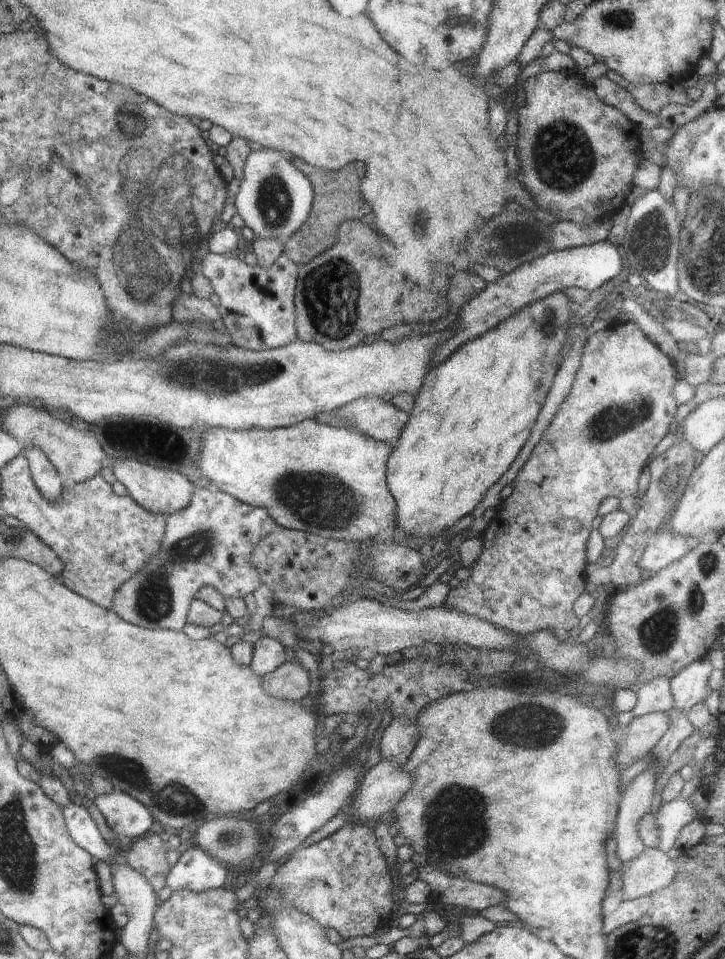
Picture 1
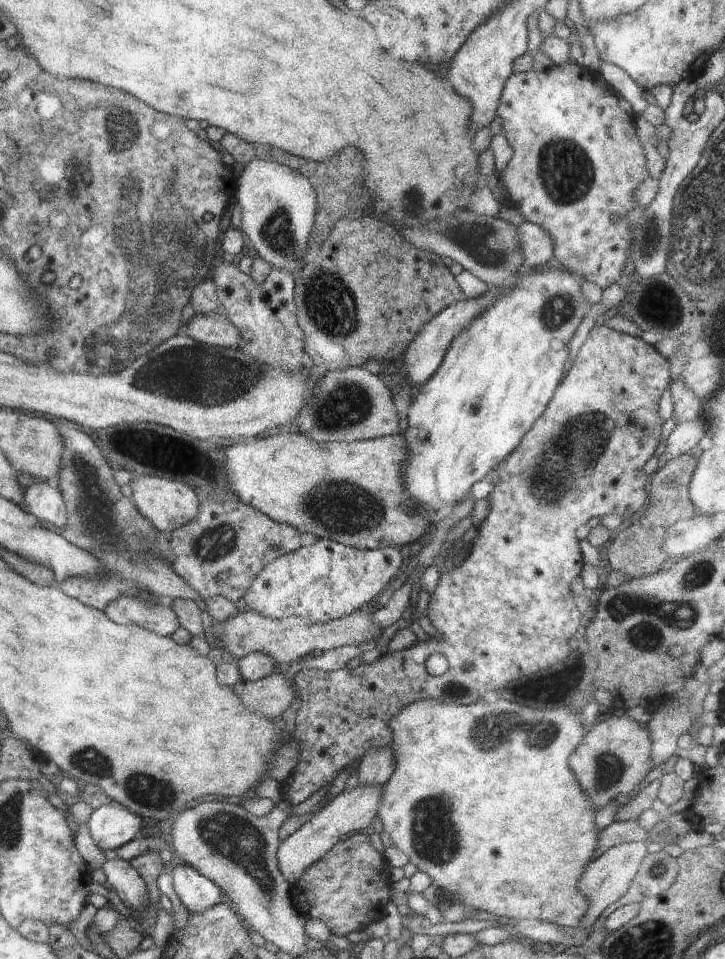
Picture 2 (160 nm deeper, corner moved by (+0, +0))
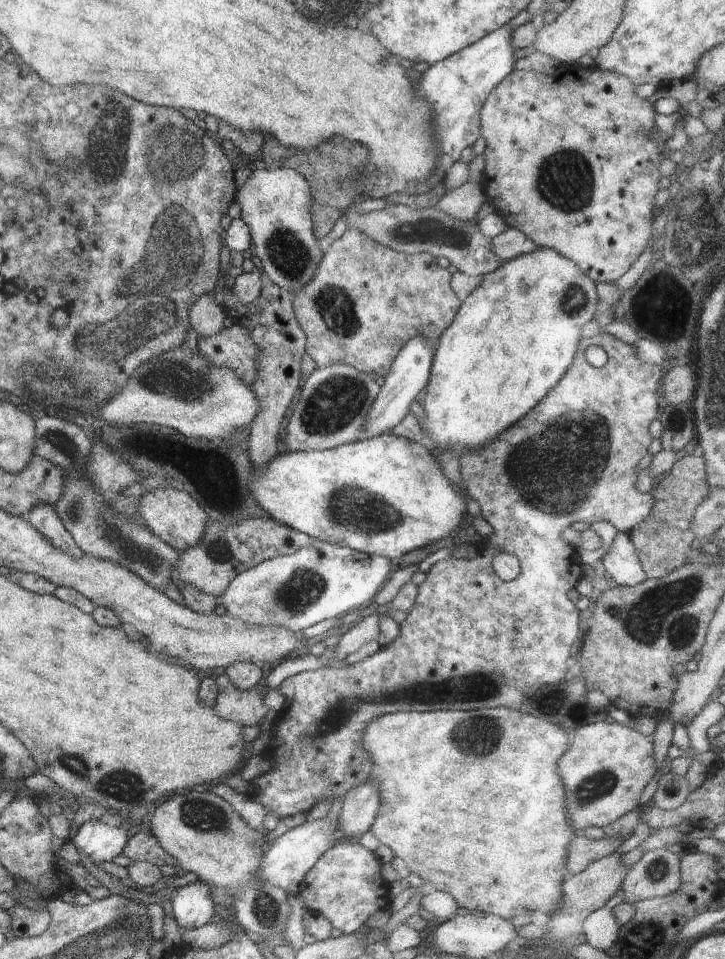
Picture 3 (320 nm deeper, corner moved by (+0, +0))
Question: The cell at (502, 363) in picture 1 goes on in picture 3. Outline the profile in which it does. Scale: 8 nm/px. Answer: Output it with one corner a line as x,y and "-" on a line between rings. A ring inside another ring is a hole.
538,247
530,254
502,262
500,268
490,272
462,301
435,349
420,422
427,447
435,451
436,444
450,444
459,459
472,450
485,450
502,430
520,422
572,366
582,326
595,318
598,304
595,283
572,260
550,248

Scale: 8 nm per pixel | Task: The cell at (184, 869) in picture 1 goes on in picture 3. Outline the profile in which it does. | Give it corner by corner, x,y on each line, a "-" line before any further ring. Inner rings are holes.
194,882
172,893
174,918
184,928
201,928
215,921
215,903
207,883

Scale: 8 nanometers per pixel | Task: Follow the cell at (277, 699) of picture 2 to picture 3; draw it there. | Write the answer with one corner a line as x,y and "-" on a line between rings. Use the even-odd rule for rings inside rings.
224,670
216,672
215,680
218,684
218,696
213,708
220,718
240,722
244,726
253,726
258,725
269,712
269,708
264,704
264,694
256,688
235,688

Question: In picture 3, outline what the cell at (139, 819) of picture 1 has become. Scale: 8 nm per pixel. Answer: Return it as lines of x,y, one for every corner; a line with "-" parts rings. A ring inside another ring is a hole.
91,819
90,821
82,824
81,828
78,830
78,833
73,840
76,849
79,850
80,854
86,854
90,861
95,864
101,864
103,861
112,862
120,852
122,848
126,845
126,832
124,828
119,828
120,826
110,826
104,824
101,820

